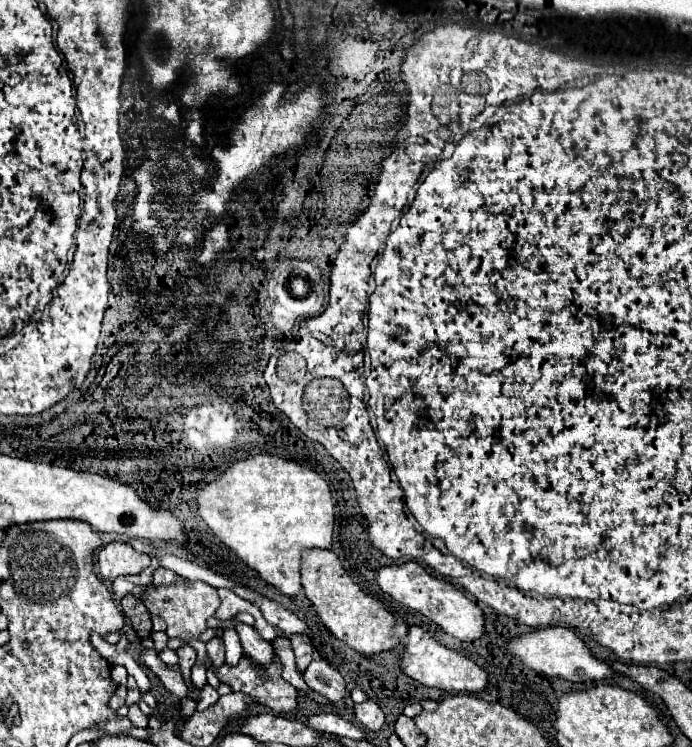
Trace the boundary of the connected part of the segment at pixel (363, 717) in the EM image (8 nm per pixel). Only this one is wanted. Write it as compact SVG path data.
M368 699L364 703L356 703L354 713L356 713L358 721L370 731L380 731L384 725L384 713L372 699Z

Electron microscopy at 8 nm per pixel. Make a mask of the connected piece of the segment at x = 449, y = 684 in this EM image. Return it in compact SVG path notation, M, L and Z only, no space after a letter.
M410 627L410 631L408 631L408 645L402 655L402 669L414 681L418 681L426 687L442 689L442 691L478 693L478 691L486 689L486 685L488 685L488 673L474 659L440 645L422 627Z

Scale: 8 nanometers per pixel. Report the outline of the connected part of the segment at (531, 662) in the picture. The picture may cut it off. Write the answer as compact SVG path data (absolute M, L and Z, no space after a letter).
M546 627L546 629L538 629L532 633L520 635L512 641L508 641L508 649L512 655L516 655L520 661L524 661L530 669L550 675L550 677L562 677L572 683L600 681L600 679L608 679L608 677L618 675L610 667L610 663L596 659L592 655L592 651L588 649L588 645L570 627Z

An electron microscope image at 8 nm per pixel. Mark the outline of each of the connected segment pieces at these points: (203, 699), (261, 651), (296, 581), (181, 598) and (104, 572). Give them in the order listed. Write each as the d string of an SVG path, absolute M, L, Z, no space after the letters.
M206 683L202 689L200 689L200 701L198 701L198 711L204 711L204 709L208 709L212 703L216 703L218 701L218 691L210 685L210 683Z
M238 623L234 627L240 635L240 641L242 641L242 649L248 657L252 657L256 663L260 665L272 665L276 661L276 655L274 655L274 649L272 649L272 643L264 641L250 625L244 625L244 623Z
M262 453L262 455L254 455L254 457L248 457L248 459L242 459L242 461L236 461L222 477L218 477L216 481L208 483L206 489L202 489L198 493L198 511L200 511L200 517L204 519L204 523L250 567L250 569L256 569L258 575L274 585L276 589L280 589L284 595L298 595L302 591L302 583L300 583L300 575L298 575L298 565L300 565L300 553L306 551L306 549L312 549L312 547L320 547L320 549L332 549L332 535L334 535L334 501L332 501L332 493L330 493L330 487L328 483L312 469L308 467L302 467L294 461L288 461L288 459L282 459L282 457L276 457L276 455L268 455L268 453Z
M180 581L172 585L160 585L146 591L146 607L150 613L164 617L168 629L168 637L180 637L180 639L200 639L200 635L208 629L206 621L216 615L216 609L220 607L218 591L202 581Z
M110 541L98 551L98 567L104 581L114 581L120 575L140 575L150 565L146 553L138 553L124 541Z

